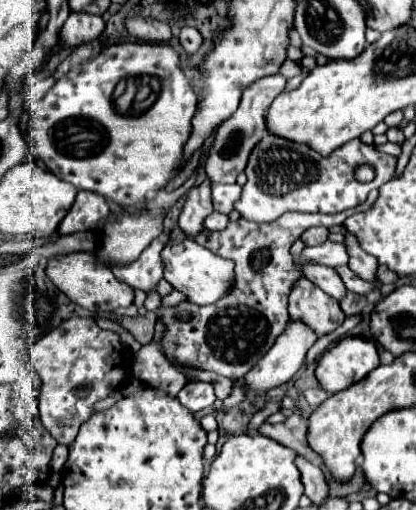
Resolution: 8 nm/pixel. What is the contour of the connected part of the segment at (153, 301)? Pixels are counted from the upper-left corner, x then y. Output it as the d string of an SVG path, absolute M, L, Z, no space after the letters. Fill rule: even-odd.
M155 239L141 255L137 261L133 261L129 267L115 267L113 275L127 283L133 289L141 289L145 291L147 299L145 299L145 307L149 311L155 311L161 305L161 295L157 295L155 287L157 283L163 279L163 265L161 265L161 253L163 243L159 239Z

